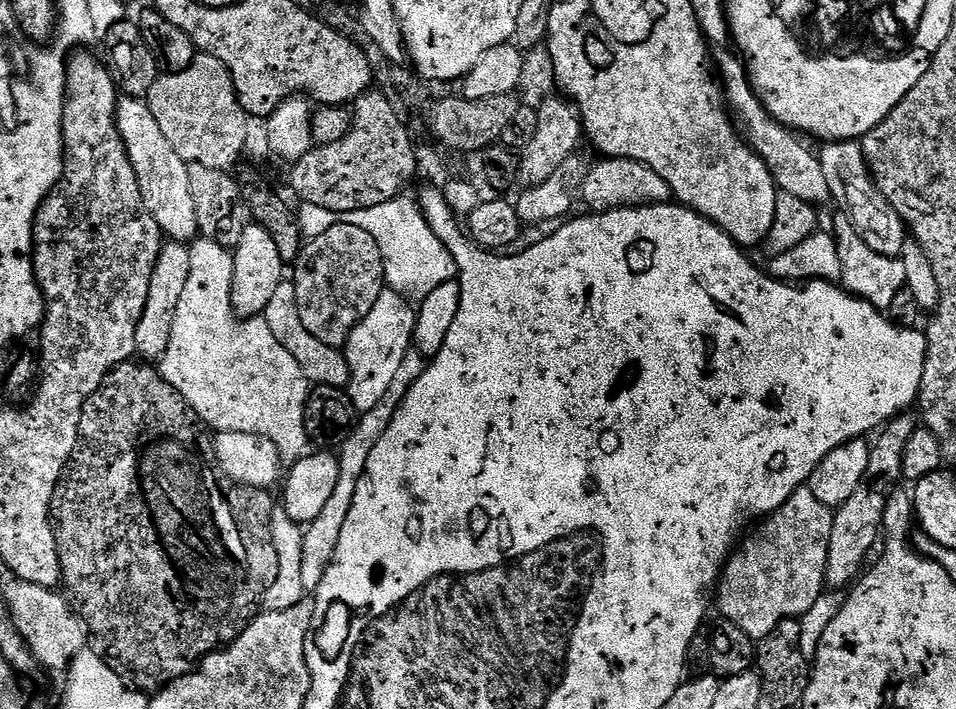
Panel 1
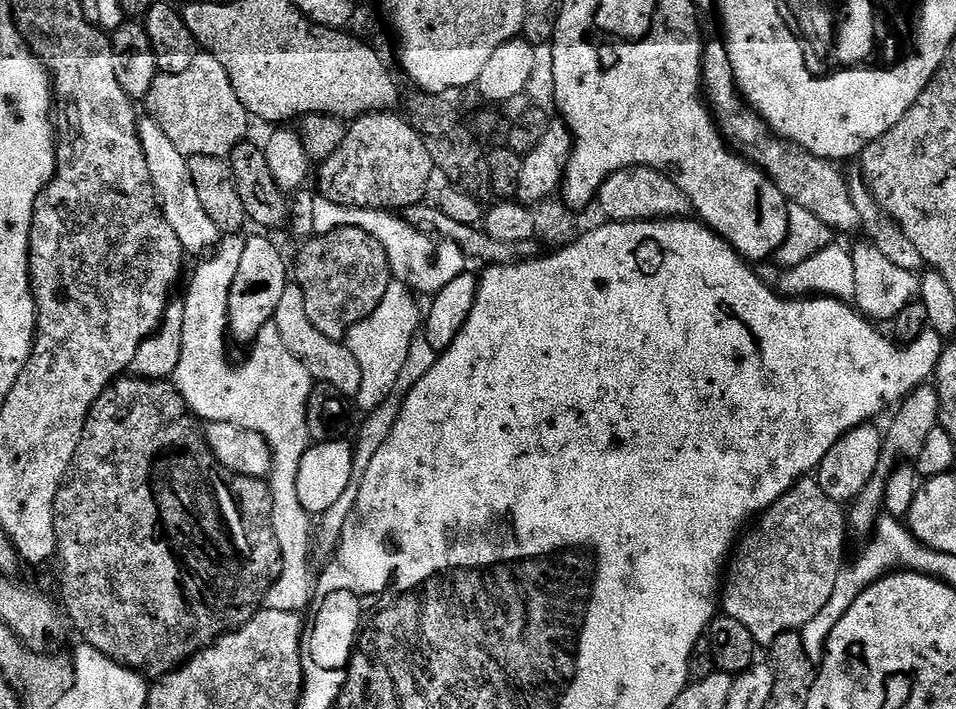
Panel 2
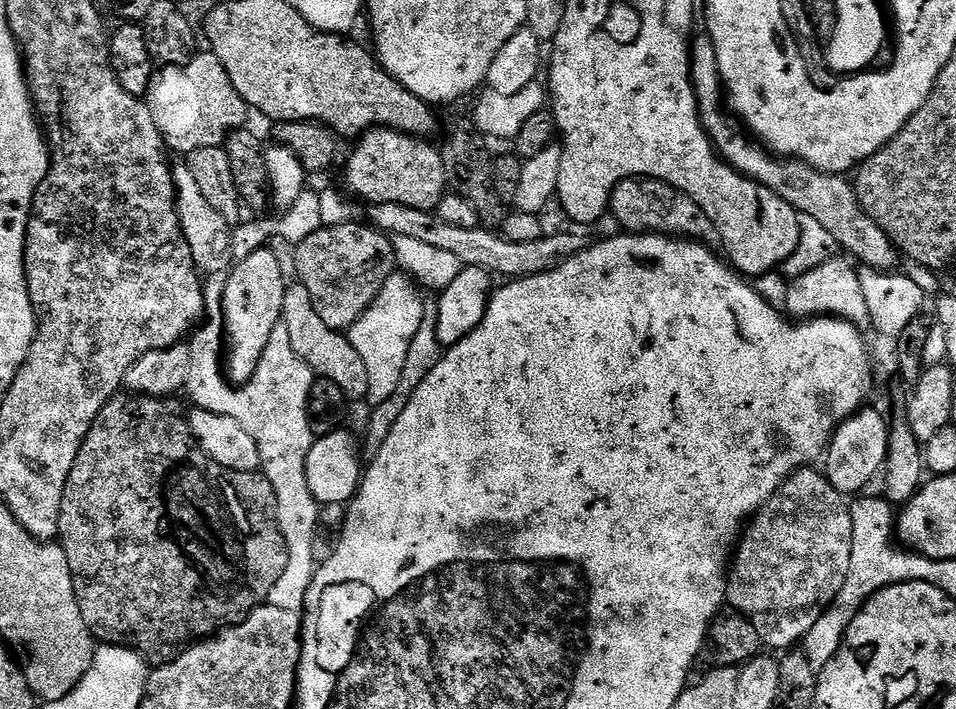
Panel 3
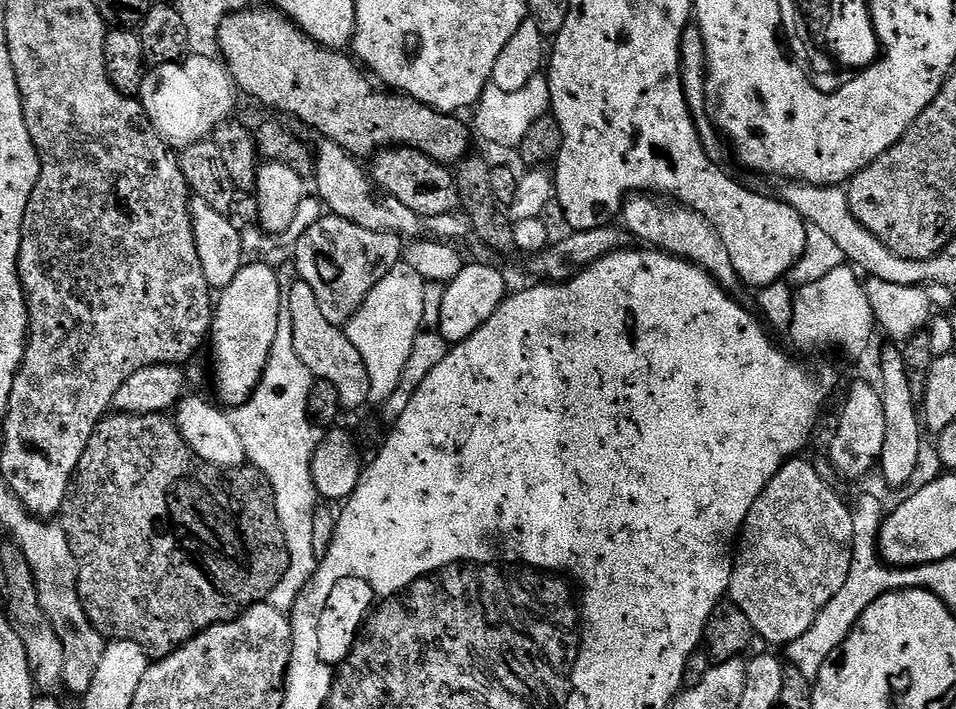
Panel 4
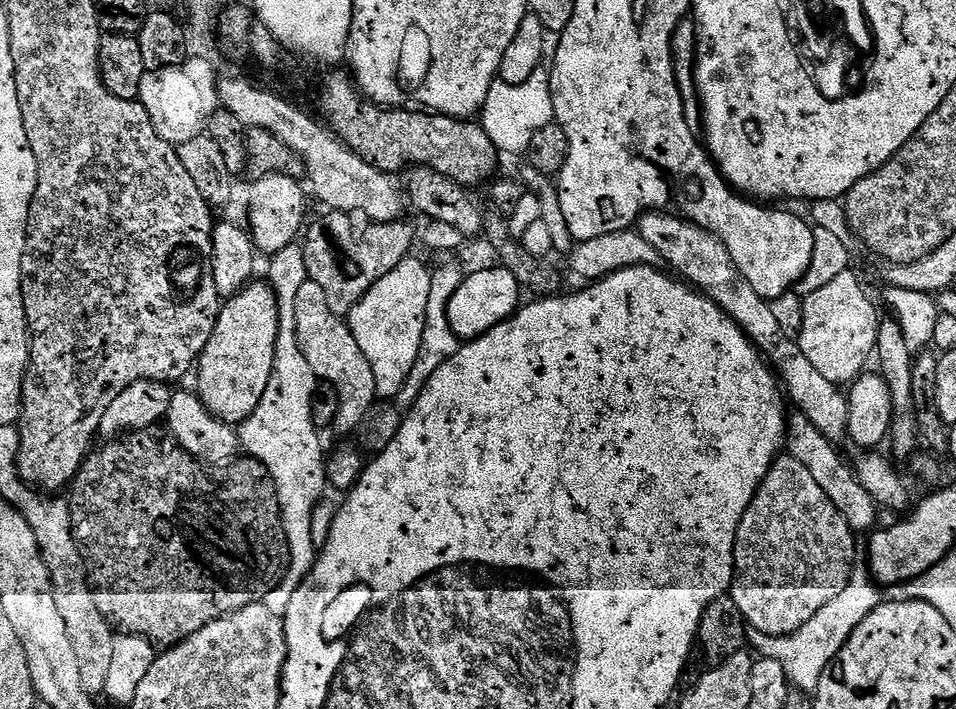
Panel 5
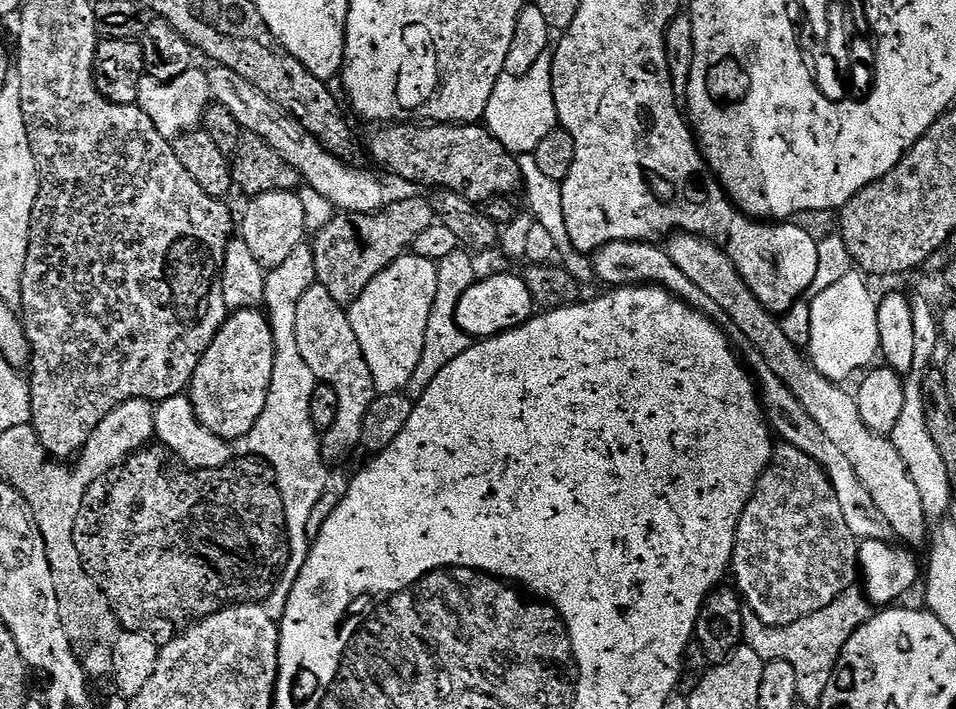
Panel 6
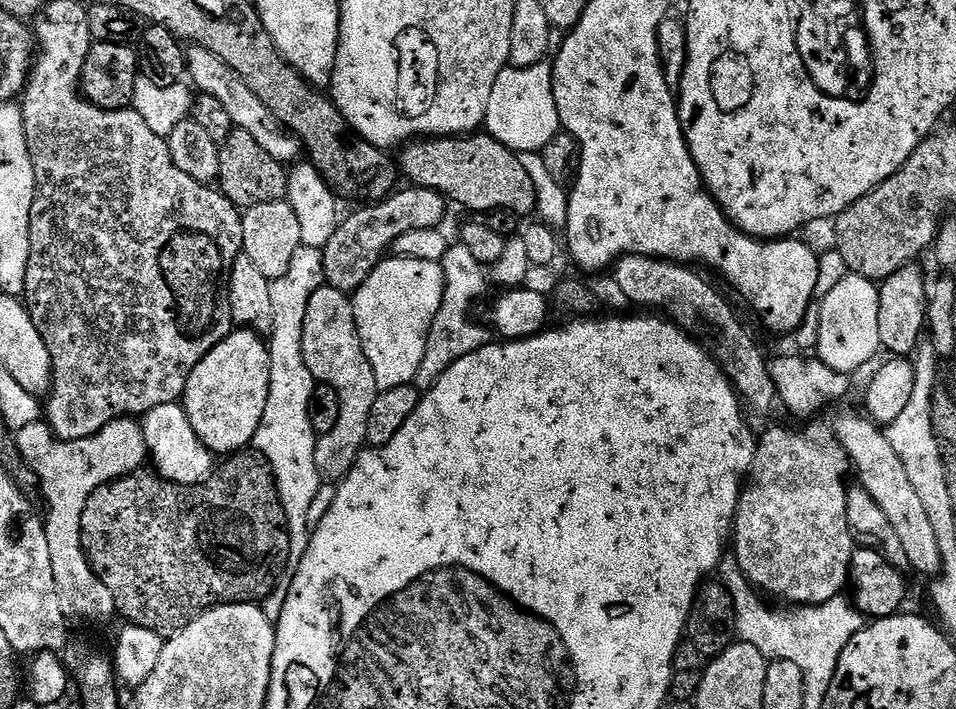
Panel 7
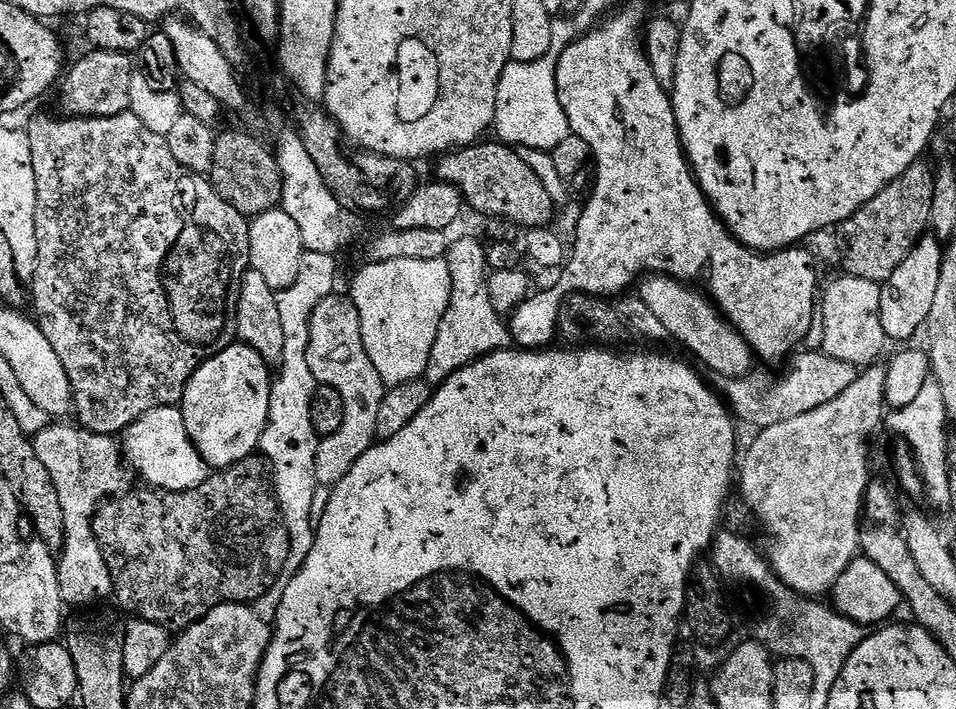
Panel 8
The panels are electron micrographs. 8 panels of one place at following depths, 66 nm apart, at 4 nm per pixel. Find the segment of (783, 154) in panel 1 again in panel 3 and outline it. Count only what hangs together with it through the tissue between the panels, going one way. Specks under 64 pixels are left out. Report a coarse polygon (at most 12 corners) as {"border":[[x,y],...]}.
{"border":[[689,45],[700,121],[722,159],[819,221],[853,261],[894,245],[853,181],[771,154],[725,112],[717,52]]}

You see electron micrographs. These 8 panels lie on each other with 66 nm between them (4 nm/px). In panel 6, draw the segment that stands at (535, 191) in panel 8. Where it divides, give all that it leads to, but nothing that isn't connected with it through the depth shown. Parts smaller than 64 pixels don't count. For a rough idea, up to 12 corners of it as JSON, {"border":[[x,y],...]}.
{"border":[[475,124],[377,127],[366,152],[408,184],[484,206],[521,187]]}

